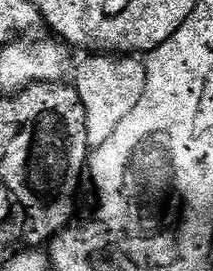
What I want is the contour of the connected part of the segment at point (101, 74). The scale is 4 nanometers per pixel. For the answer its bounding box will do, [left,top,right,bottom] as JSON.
[75,53,145,148]

